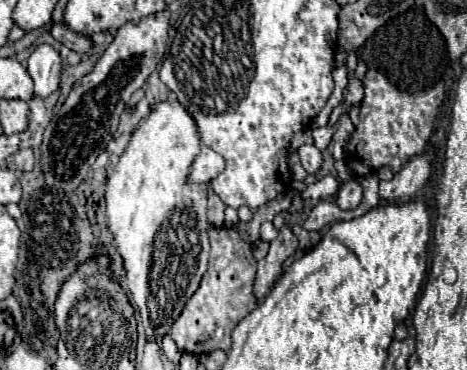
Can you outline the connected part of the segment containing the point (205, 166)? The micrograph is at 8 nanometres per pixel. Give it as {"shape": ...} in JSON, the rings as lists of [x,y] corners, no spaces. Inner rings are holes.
{"shape":[[[209,146],[201,148],[201,154],[195,158],[193,166],[191,166],[191,182],[209,182],[211,178],[215,178],[219,172],[223,172],[225,168],[225,160],[221,154],[217,154],[215,150],[211,150]]]}

